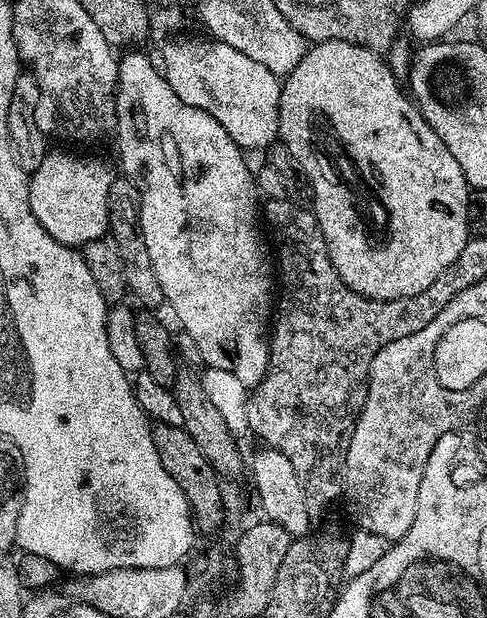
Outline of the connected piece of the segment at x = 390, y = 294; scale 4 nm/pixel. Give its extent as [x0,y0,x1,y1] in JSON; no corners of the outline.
[279,39,471,300]

